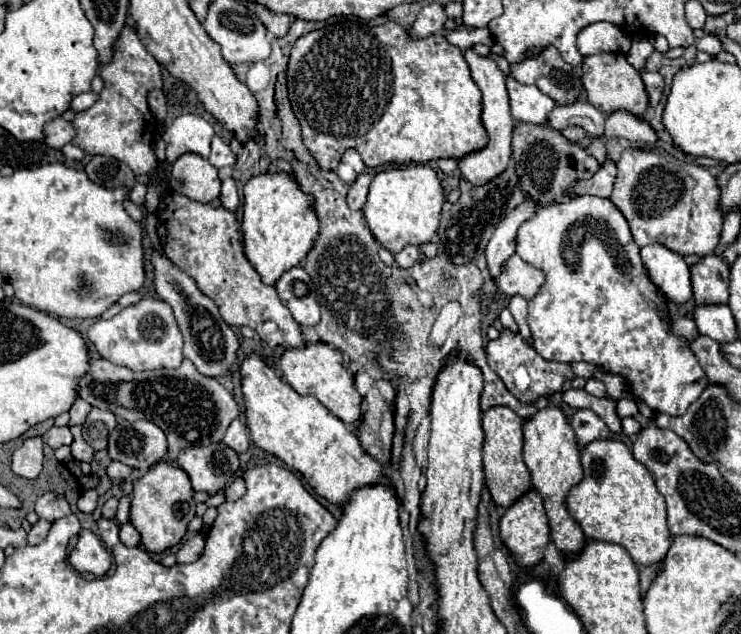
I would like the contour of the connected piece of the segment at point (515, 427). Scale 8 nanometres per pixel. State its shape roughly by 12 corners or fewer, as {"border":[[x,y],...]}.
{"border":[[483,412],[485,486],[509,508],[531,490],[523,418]]}

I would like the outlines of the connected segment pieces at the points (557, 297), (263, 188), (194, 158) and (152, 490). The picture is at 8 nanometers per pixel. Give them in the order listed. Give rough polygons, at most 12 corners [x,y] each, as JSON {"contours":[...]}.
{"contours":[[[539,208],[517,254],[545,360],[623,374],[653,412],[709,384],[625,216]],[[289,174],[243,188],[243,250],[273,286],[317,240]],[[199,154],[171,164],[169,186],[197,202],[221,196],[217,168]],[[159,462],[135,482],[147,552],[177,546],[195,516],[189,476]]]}

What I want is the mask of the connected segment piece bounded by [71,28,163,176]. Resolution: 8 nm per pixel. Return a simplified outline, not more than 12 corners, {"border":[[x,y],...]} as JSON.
{"border":[[131,28],[71,122],[85,154],[157,166],[147,92],[161,70]]}

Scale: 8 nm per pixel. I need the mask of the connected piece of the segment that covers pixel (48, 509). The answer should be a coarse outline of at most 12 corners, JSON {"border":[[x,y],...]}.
{"border":[[43,494],[35,502],[39,518],[55,522],[71,514],[63,496]]}

